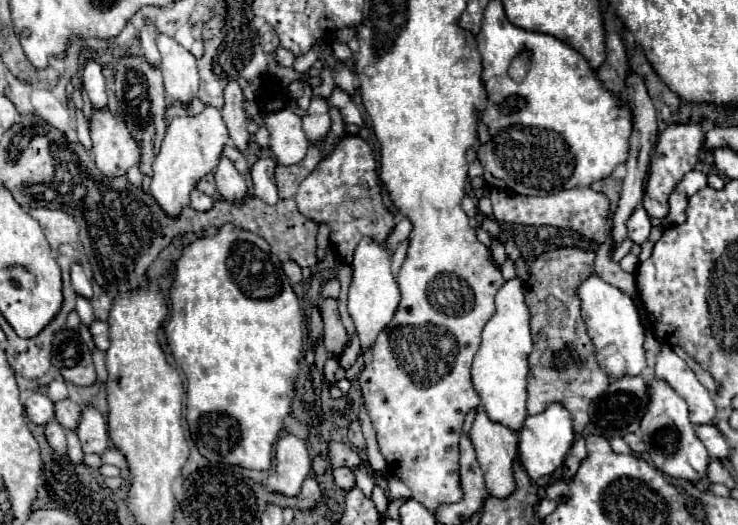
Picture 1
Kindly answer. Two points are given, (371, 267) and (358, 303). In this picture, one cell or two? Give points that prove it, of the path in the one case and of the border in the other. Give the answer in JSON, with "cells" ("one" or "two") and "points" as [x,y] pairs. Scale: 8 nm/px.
{"cells":"one","points":[[367,285]]}

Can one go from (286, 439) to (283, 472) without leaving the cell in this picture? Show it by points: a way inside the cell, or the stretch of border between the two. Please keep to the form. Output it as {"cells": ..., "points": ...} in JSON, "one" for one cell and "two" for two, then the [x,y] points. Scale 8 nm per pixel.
{"cells":"one","points":[[292,456]]}

